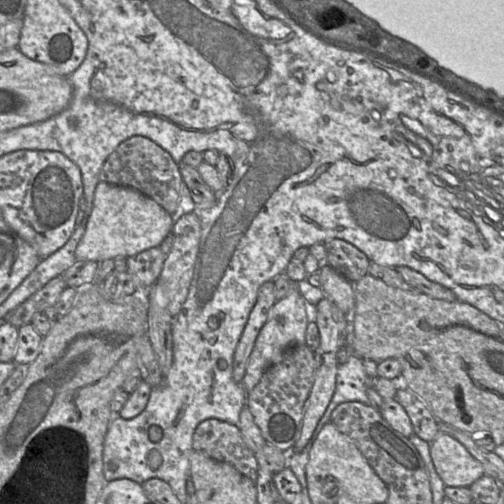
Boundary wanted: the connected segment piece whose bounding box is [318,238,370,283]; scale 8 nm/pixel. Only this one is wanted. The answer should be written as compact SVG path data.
M340 238L318 243L324 243L328 265L352 283L368 274L370 260L353 244Z

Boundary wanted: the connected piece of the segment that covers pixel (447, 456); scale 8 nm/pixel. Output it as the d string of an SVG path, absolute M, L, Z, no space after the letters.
M440 432L430 443L430 454L445 486L470 487L485 475L482 464L447 432Z

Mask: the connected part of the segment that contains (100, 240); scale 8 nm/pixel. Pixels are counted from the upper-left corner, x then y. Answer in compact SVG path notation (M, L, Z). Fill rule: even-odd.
M100 181L94 192L85 233L75 250L75 258L77 261L102 261L134 256L159 246L171 233L173 224L171 214L150 197L127 186Z

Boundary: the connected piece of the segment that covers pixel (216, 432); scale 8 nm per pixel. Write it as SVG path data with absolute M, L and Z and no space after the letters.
M216 418L202 421L194 432L193 449L234 466L256 483L258 462L237 425Z

